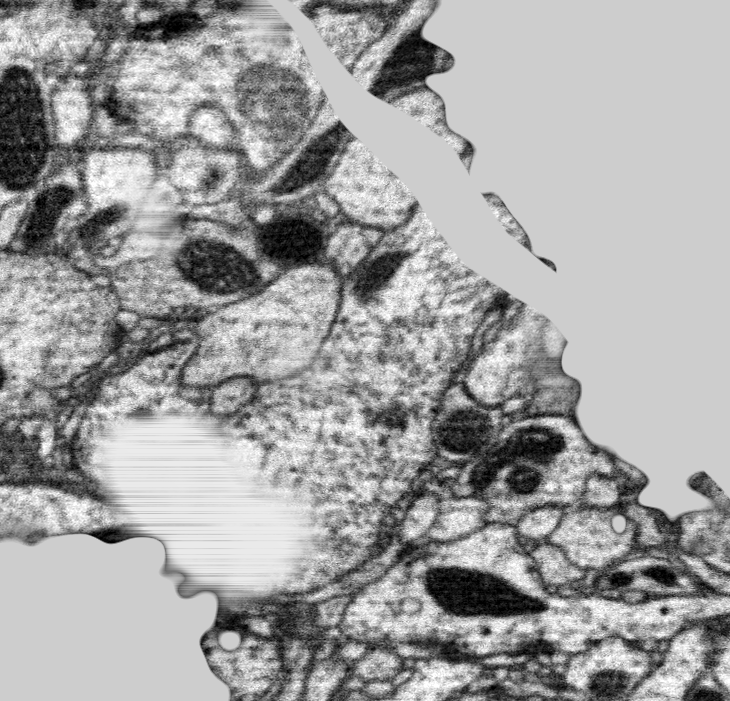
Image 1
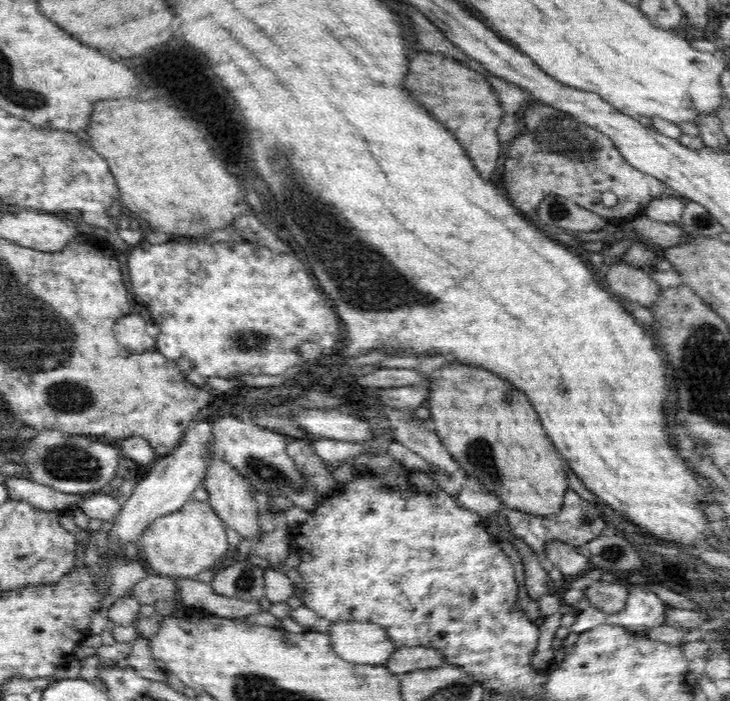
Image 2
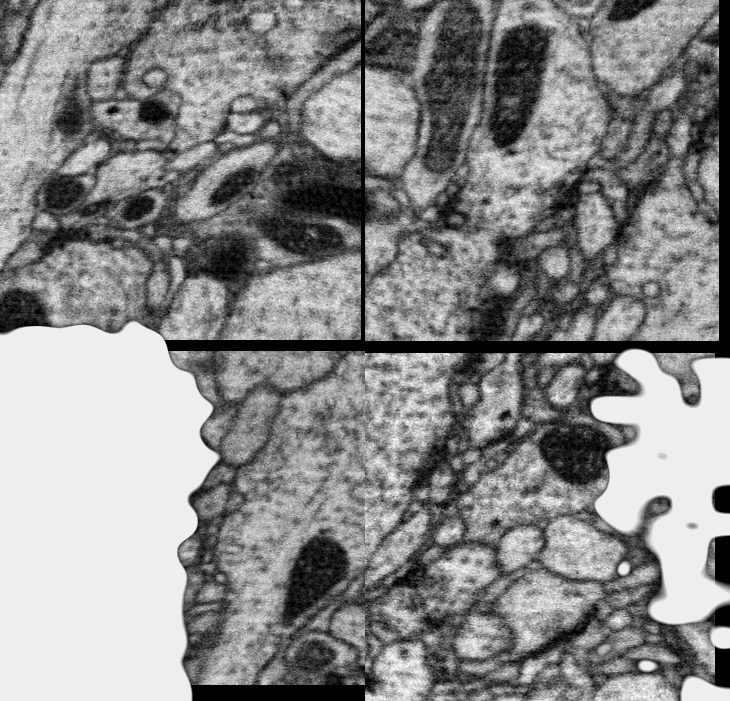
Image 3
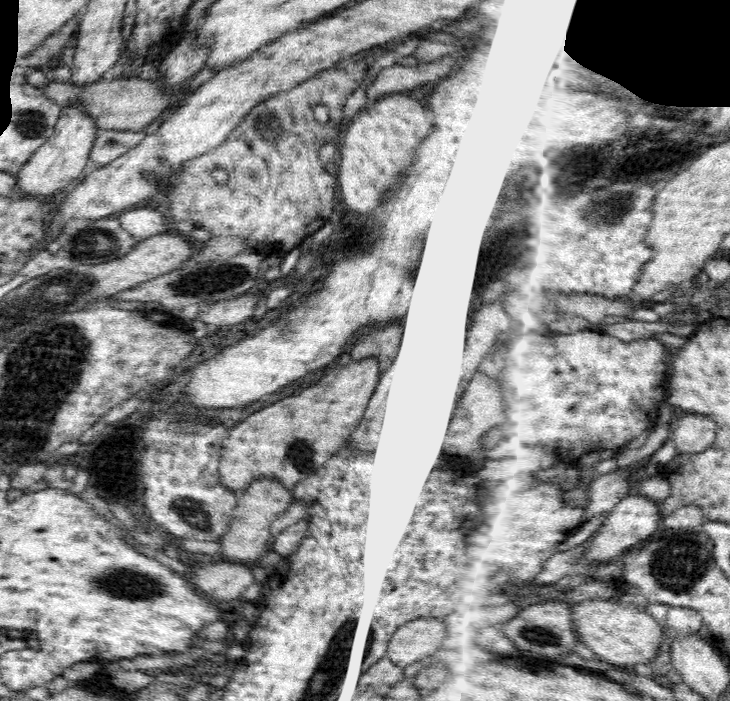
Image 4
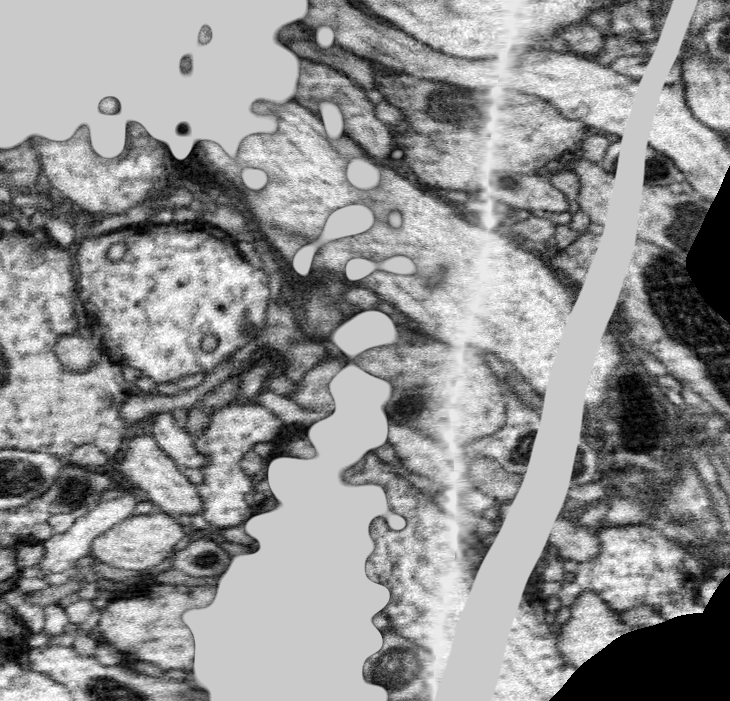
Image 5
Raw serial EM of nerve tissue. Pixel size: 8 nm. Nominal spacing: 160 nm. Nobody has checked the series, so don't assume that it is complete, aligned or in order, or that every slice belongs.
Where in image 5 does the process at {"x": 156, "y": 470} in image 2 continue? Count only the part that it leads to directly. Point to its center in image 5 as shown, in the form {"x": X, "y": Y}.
{"x": 65, "y": 548}

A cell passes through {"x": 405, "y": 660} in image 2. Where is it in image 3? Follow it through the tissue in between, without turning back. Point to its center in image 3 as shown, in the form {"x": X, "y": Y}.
{"x": 360, "y": 627}

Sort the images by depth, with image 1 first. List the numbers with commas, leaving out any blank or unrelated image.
1, 3, 4, 5, 2

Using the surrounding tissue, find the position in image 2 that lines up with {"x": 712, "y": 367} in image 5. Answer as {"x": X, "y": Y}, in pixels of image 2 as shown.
{"x": 717, "y": 433}

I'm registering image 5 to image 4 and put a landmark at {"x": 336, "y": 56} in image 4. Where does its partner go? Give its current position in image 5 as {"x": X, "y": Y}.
{"x": 356, "y": 42}

